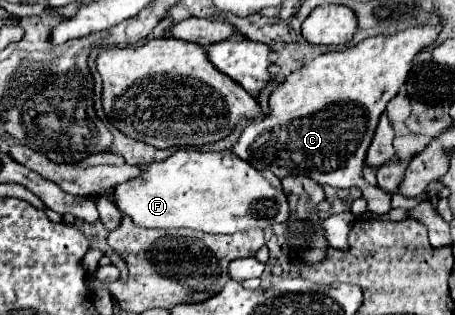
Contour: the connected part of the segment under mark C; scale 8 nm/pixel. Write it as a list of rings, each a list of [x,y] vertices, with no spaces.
[[[438,23],[422,25],[388,37],[370,37],[344,51],[318,55],[282,83],[276,83],[268,99],[268,115],[244,127],[232,153],[256,169],[270,169],[280,179],[296,173],[312,177],[318,185],[358,187],[368,199],[368,211],[388,213],[392,195],[368,185],[362,177],[366,151],[388,101],[408,79],[414,55],[432,45],[438,33]]]

